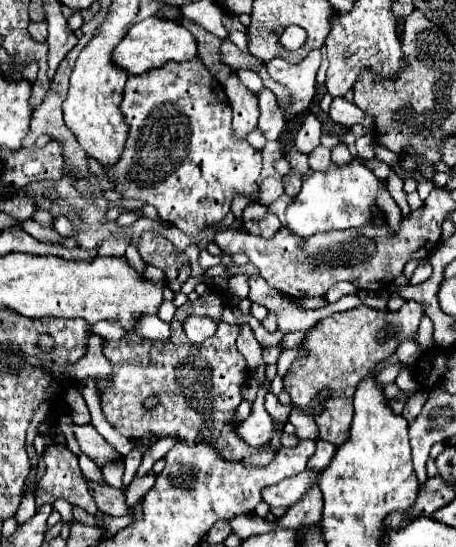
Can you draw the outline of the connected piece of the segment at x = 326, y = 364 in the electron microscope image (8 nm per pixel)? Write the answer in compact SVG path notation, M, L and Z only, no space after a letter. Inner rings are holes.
M407 301L399 311L379 311L365 305L359 305L349 311L333 313L331 317L321 319L319 325L309 329L305 347L309 355L297 359L289 373L285 375L285 387L291 395L291 403L303 409L315 409L315 421L319 425L319 439L329 443L341 443L347 439L349 423L353 419L353 393L361 379L381 361L395 353L401 341L413 339L417 335L419 321L425 313L425 307ZM329 387L333 397L325 403L325 409L319 409L317 391Z

